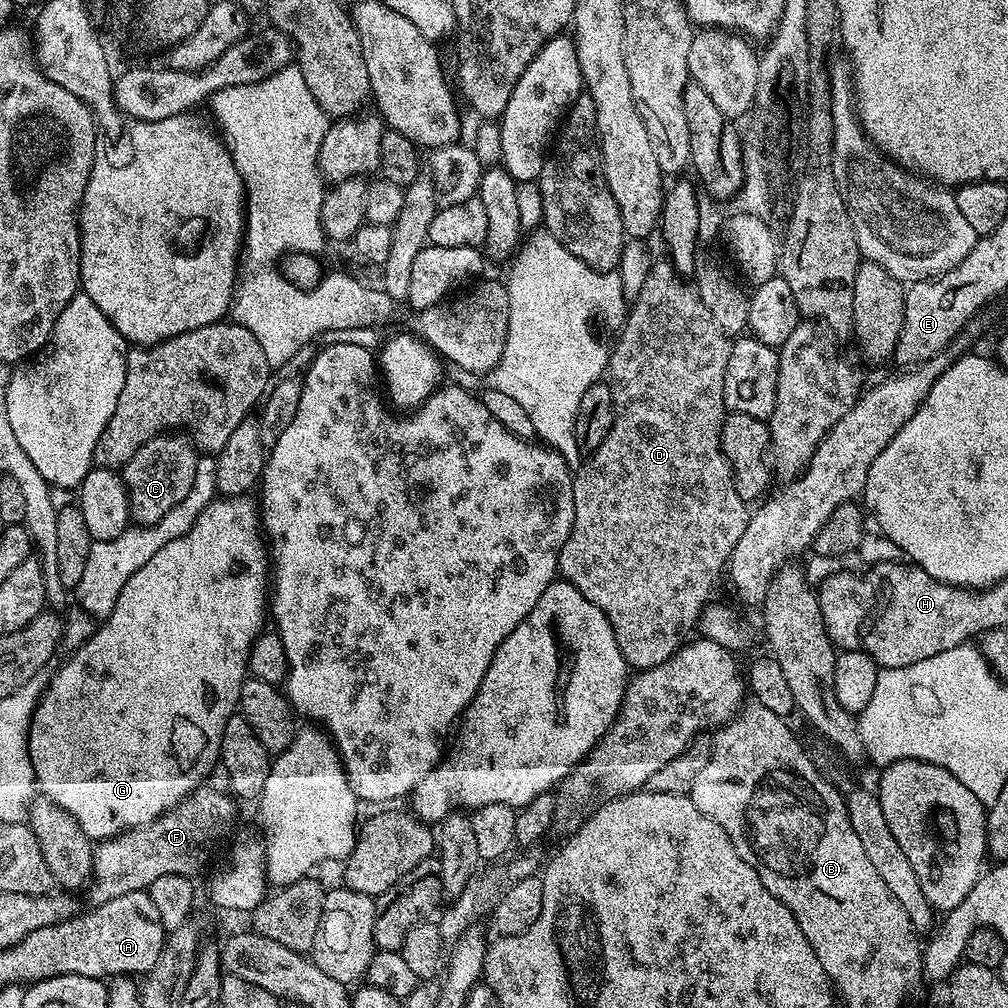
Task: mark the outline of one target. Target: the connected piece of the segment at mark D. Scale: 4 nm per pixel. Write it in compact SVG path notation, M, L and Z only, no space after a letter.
M653 259L650 274L646 274L646 282L642 285L642 290L638 290L636 299L631 301L622 323L624 329L621 330L616 345L611 345L606 369L606 383L612 388L614 422L610 434L602 438L602 446L598 446L598 450L591 452L580 467L575 469L572 478L574 526L560 551L558 572L579 592L586 594L586 598L590 598L590 602L594 602L594 606L598 606L602 614L606 614L606 618L612 623L614 638L622 650L625 662L633 669L643 670L668 660L680 649L682 638L689 635L687 632L697 627L700 612L705 604L713 599L712 591L715 590L720 576L722 580L722 573L732 556L734 546L738 546L738 538L742 538L742 530L746 530L750 508L744 497L740 495L740 489L736 486L736 475L732 473L732 468L728 465L720 445L720 431L726 415L724 379L726 362L730 362L732 340L720 329L718 322L714 320L714 314L704 305L695 283L681 276L671 260Z

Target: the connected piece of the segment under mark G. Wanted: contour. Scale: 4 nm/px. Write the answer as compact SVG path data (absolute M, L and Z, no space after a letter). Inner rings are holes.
M251 495L230 496L227 498L217 498L210 501L206 506L206 510L202 510L202 514L198 514L198 518L194 522L194 526L190 526L190 530L186 534L182 534L182 538L174 538L174 542L166 542L166 546L162 546L162 550L158 550L158 554L154 554L154 558L150 558L150 562L146 562L146 566L142 566L142 570L137 570L130 582L126 582L126 586L122 586L122 594L118 594L118 602L114 606L114 610L106 617L106 619L95 629L95 632L89 640L77 648L68 657L69 660L57 670L52 676L52 681L46 684L46 687L41 691L40 699L33 710L32 721L29 724L28 744L30 762L33 763L34 774L36 775L36 783L39 791L43 793L48 800L52 801L57 807L64 811L68 811L78 823L81 824L82 830L86 832L93 842L109 840L123 832L130 832L137 828L145 828L150 822L154 822L162 814L172 811L178 806L178 802L185 800L195 788L201 787L205 783L204 780L212 772L212 767L217 767L220 758L220 739L226 730L226 722L237 711L240 703L240 691L244 685L248 671L248 655L252 649L252 644L256 637L261 632L265 631L264 616L270 612L270 552L266 547L265 537L262 535L262 525L260 523L260 509L257 501Z

